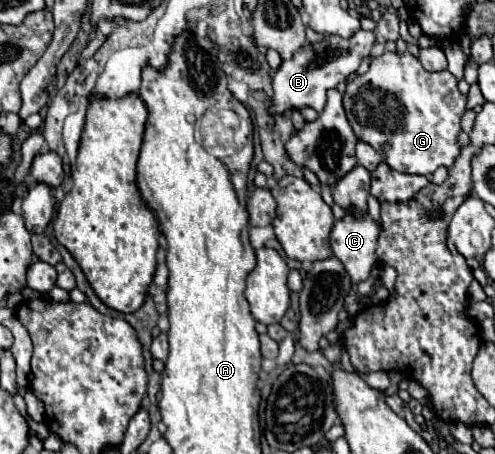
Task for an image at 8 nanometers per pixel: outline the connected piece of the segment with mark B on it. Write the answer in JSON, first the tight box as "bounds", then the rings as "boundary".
{"bounds":[271,29,375,113],"boundary":[[[359,29],[353,37],[343,39],[333,35],[331,39],[319,43],[317,47],[307,47],[301,49],[291,61],[283,61],[281,67],[273,75],[273,89],[275,89],[275,99],[271,105],[271,113],[281,113],[281,111],[291,111],[293,107],[303,109],[303,107],[313,107],[315,111],[321,111],[327,101],[327,89],[337,87],[337,83],[347,81],[349,75],[357,71],[361,65],[361,59],[369,55],[371,47],[375,43],[375,31],[365,31]]]}

